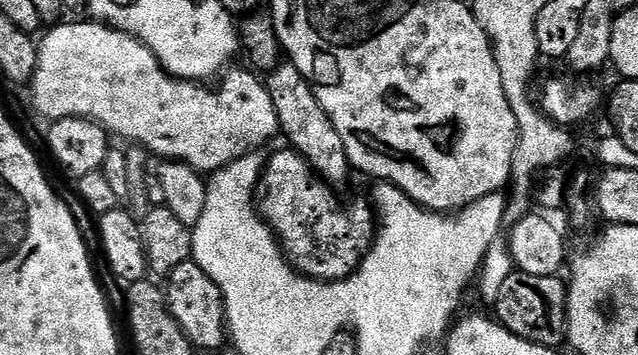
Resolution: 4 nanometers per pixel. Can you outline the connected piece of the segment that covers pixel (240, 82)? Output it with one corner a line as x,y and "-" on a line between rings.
61,21
49,29
53,30
44,39
39,39
37,66
30,89
33,108
47,120
88,118
103,126
109,135
129,138
129,143
144,147
149,155
156,157
157,154
157,159
183,162
199,172
221,170
241,155
259,151
259,146
266,145
272,137
280,134
274,100
270,100
267,85
251,69
229,69
219,79
220,87
211,90
208,87
211,85
167,74
150,48
143,46
131,34
123,34
103,22
83,21

